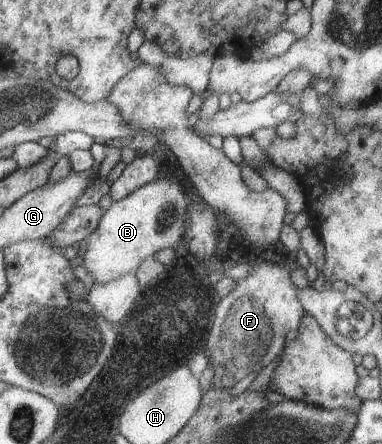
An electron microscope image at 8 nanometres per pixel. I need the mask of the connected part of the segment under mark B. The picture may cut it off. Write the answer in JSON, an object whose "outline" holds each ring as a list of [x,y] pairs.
{"outline":[[[159,174],[156,180],[141,186],[132,194],[112,203],[108,209],[104,210],[97,227],[87,236],[88,246],[86,246],[81,265],[92,274],[94,284],[105,285],[124,275],[135,275],[138,262],[144,260],[146,256],[152,256],[158,250],[165,248],[179,249],[184,234],[184,214],[187,214],[186,206],[188,206],[188,200],[180,185],[182,184],[174,178],[174,175],[162,177]]]}

